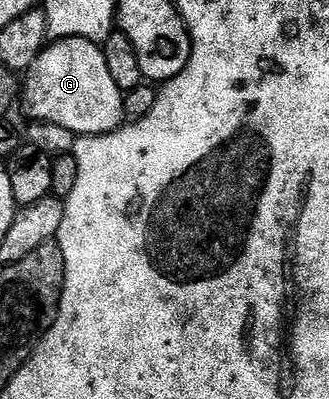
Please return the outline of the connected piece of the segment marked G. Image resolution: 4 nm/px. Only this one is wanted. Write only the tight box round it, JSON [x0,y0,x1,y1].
[20,37,124,137]

